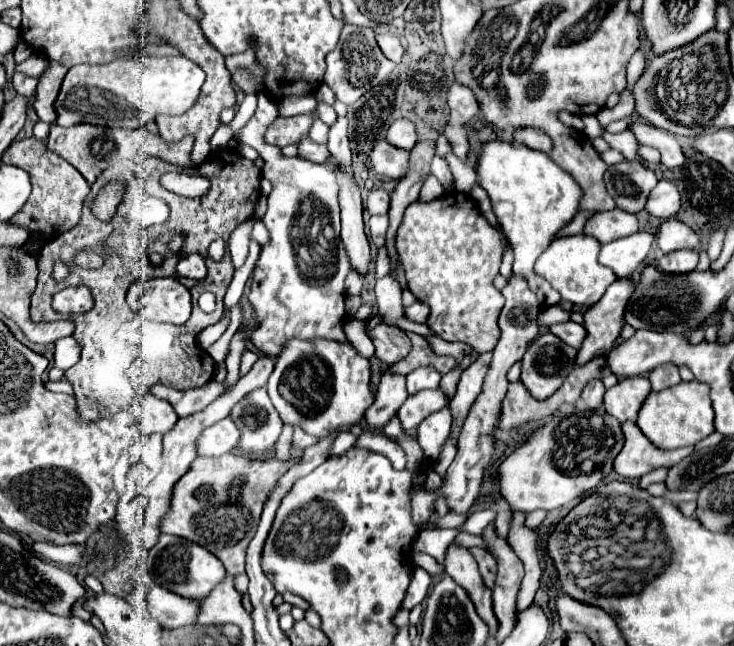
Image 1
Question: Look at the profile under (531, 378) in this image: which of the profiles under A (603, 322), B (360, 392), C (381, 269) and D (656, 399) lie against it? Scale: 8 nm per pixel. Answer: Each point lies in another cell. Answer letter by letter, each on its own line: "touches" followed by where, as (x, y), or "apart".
A: touches (574, 358)
B: apart
C: apart
D: apart

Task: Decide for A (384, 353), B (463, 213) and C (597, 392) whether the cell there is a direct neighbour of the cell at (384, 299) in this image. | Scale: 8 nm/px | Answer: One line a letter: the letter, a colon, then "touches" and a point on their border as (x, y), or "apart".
A: touches (394, 325)
B: touches (430, 328)
C: apart

